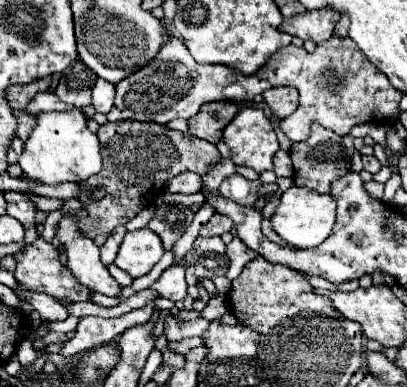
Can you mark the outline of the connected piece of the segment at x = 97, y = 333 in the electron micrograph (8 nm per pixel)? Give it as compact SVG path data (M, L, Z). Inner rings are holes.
M143 306L139 310L131 310L119 318L99 318L99 316L85 316L81 318L81 322L77 324L77 338L71 338L63 348L61 348L61 356L73 356L79 352L85 352L101 342L109 342L115 340L121 332L125 332L127 328L135 326L135 324L143 324L147 322L151 316L149 306Z

